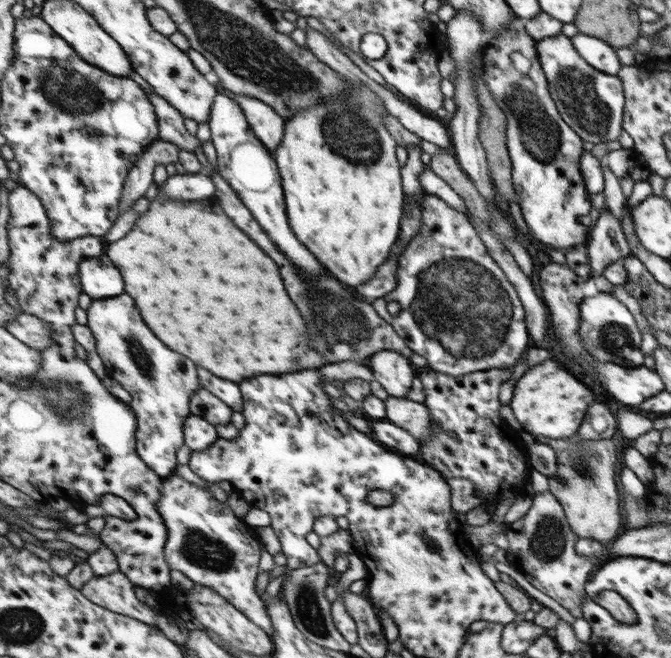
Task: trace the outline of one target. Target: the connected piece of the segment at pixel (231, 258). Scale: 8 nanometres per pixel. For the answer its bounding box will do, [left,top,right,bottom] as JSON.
[107,193,327,382]

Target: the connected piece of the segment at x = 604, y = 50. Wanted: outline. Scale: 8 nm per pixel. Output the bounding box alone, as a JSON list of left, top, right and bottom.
[571,34,620,76]

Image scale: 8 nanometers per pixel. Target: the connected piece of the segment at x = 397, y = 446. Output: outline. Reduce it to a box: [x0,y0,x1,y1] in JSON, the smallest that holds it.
[371,417,421,457]

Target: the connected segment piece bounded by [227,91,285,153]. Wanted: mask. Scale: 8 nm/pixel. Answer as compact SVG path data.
M232 91L227 93L242 104L254 133L262 139L262 144L274 153L284 140L285 117L263 100Z

